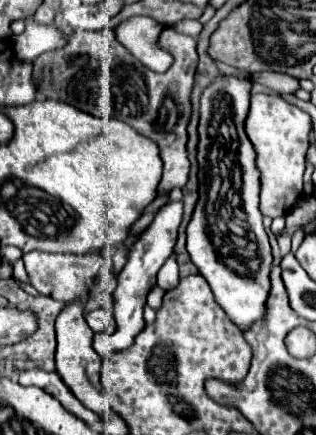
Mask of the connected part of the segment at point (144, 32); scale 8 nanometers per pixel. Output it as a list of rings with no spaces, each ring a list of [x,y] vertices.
[[[134,16],[116,28],[116,38],[146,68],[150,68],[156,74],[164,74],[172,64],[172,56],[156,44],[162,30],[164,26],[152,18]]]

